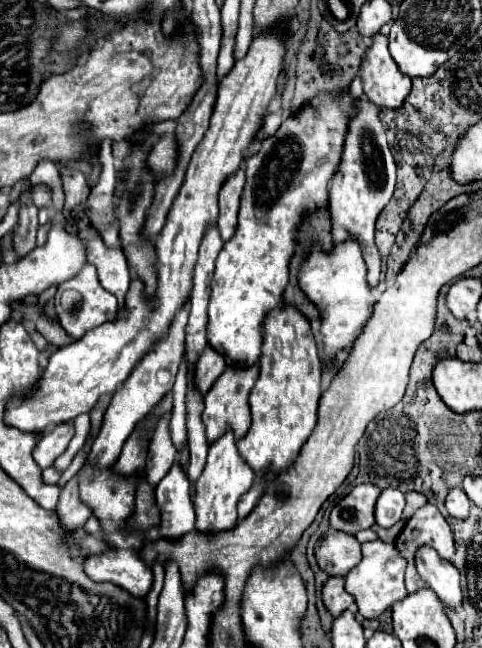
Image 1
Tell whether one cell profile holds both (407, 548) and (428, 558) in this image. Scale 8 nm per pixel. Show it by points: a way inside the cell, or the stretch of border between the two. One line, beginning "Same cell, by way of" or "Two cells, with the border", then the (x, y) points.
Two cells, with the border (426, 587), (425, 581), (419, 576), (415, 564), (417, 550), (420, 550), (423, 546), (428, 546), (434, 548), (441, 558), (451, 561)

